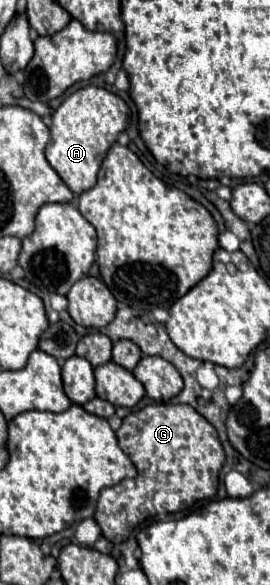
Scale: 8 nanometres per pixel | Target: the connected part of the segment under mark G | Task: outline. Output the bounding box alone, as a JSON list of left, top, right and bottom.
[95,403,225,543]

